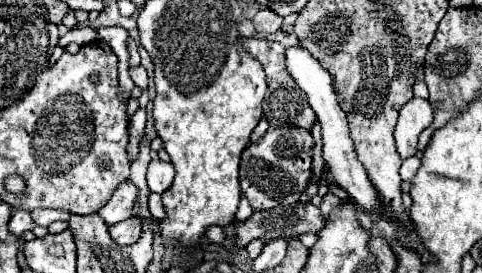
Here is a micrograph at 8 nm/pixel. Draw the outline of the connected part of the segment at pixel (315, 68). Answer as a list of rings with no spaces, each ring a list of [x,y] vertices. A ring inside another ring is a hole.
[[[290,46],[286,48],[286,68],[290,72],[290,76],[296,80],[296,84],[306,92],[310,106],[314,108],[318,122],[322,126],[322,156],[328,162],[334,182],[340,184],[350,198],[362,206],[362,210],[366,212],[376,212],[380,210],[378,204],[378,196],[374,196],[374,190],[370,188],[370,180],[366,178],[366,170],[362,168],[362,164],[358,162],[358,156],[354,152],[354,142],[350,138],[350,130],[348,130],[348,122],[346,122],[346,114],[342,112],[336,92],[334,92],[334,84],[332,84],[332,76],[330,72],[326,72],[326,68],[322,68],[322,64],[302,46]]]

